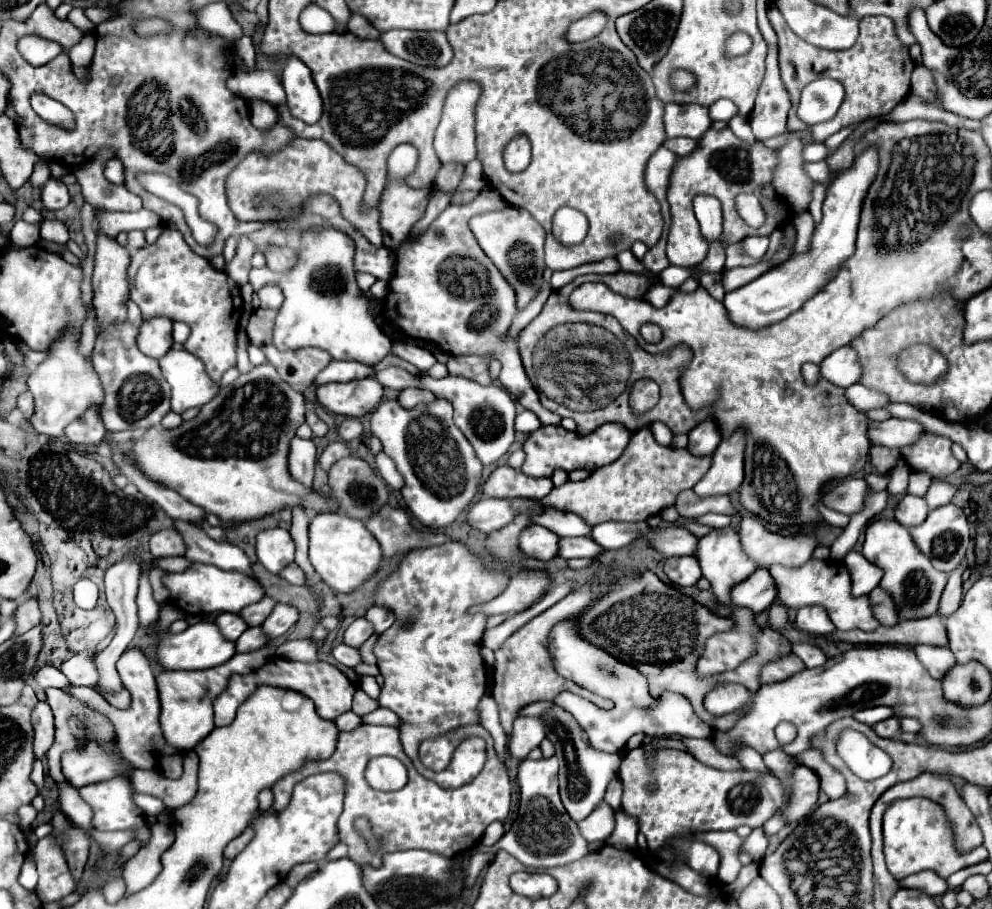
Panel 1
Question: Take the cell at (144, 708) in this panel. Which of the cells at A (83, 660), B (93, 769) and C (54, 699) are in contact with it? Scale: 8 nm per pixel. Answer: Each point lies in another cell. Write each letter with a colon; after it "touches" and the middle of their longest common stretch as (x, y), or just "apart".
A: touches (82, 685)
B: touches (119, 751)
C: touches (96, 710)

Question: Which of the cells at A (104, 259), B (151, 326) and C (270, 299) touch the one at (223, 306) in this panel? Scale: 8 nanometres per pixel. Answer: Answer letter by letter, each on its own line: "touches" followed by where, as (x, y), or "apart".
A: touches (128, 274)
B: touches (159, 316)
C: apart

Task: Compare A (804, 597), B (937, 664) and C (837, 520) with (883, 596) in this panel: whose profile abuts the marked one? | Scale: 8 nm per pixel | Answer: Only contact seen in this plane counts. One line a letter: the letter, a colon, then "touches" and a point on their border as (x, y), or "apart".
A: touches (873, 611)
B: apart
C: apart

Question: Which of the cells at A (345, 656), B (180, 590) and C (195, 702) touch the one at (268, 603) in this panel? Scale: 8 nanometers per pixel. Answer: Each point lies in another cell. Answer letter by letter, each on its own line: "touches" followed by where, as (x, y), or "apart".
A: apart
B: touches (251, 604)
C: apart

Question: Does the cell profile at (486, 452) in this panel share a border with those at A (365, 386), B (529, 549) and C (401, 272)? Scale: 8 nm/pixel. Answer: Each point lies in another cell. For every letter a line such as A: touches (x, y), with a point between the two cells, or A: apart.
A: touches (378, 382)
B: apart
C: touches (509, 393)

